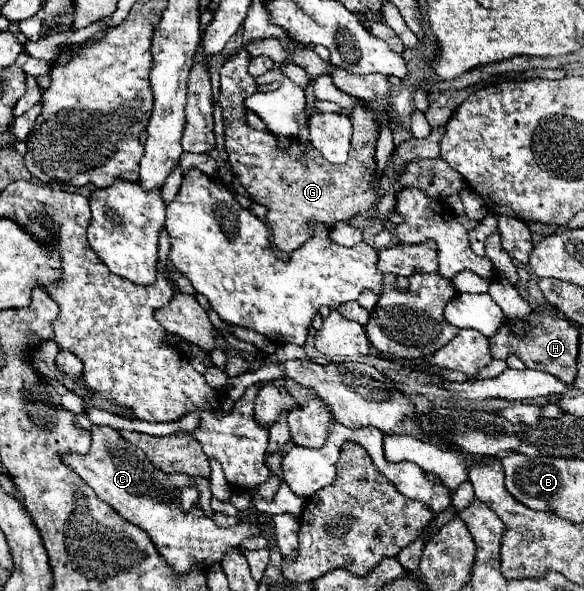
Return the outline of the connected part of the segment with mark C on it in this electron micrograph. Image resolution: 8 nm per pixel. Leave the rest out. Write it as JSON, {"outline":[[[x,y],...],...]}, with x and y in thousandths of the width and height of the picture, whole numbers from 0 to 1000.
{"outline":[[[158,721],[158,758],[151,768],[110,768],[106,778],[123,792],[168,839],[185,849],[209,876],[250,897],[267,920],[271,934],[288,948],[288,954],[301,968],[322,968],[329,951],[336,948],[346,961],[360,961],[363,954],[384,944],[390,927],[411,924],[411,917],[425,907],[438,907],[449,900],[438,887],[408,883],[397,893],[377,893],[363,876],[349,873],[342,860],[325,866],[308,863],[305,826],[288,816],[288,805],[260,788],[260,782],[247,772],[247,765],[212,745],[202,728],[188,721]]]}

